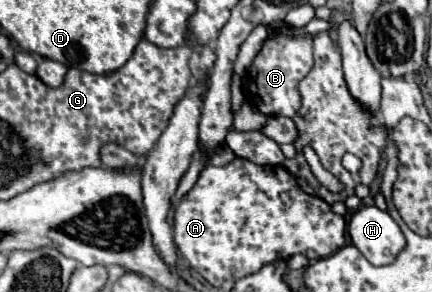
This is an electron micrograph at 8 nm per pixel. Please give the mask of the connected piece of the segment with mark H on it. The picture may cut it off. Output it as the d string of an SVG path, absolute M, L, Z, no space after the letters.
M362 206L352 212L348 220L348 234L352 244L374 266L394 262L398 252L406 246L400 226L388 212L376 206Z

